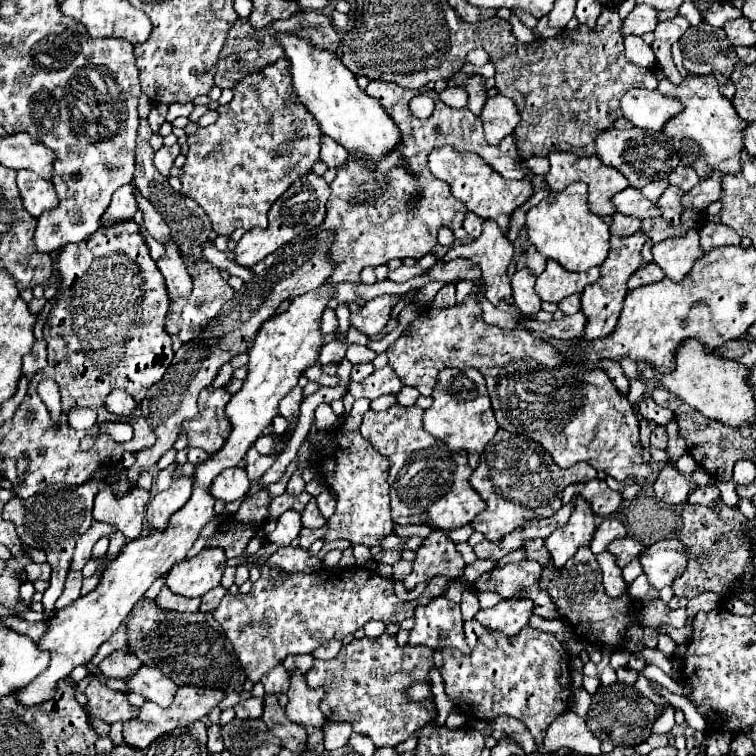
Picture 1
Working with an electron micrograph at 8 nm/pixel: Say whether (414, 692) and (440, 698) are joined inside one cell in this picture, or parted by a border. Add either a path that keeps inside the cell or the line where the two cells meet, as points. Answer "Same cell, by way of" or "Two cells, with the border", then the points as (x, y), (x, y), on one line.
Two cells, with the border (430, 682), (432, 685), (432, 693), (434, 695), (433, 701)

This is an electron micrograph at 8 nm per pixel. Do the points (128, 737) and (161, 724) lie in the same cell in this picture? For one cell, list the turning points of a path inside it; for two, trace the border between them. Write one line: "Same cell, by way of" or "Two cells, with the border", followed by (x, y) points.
Same cell, by way of (158, 727)

